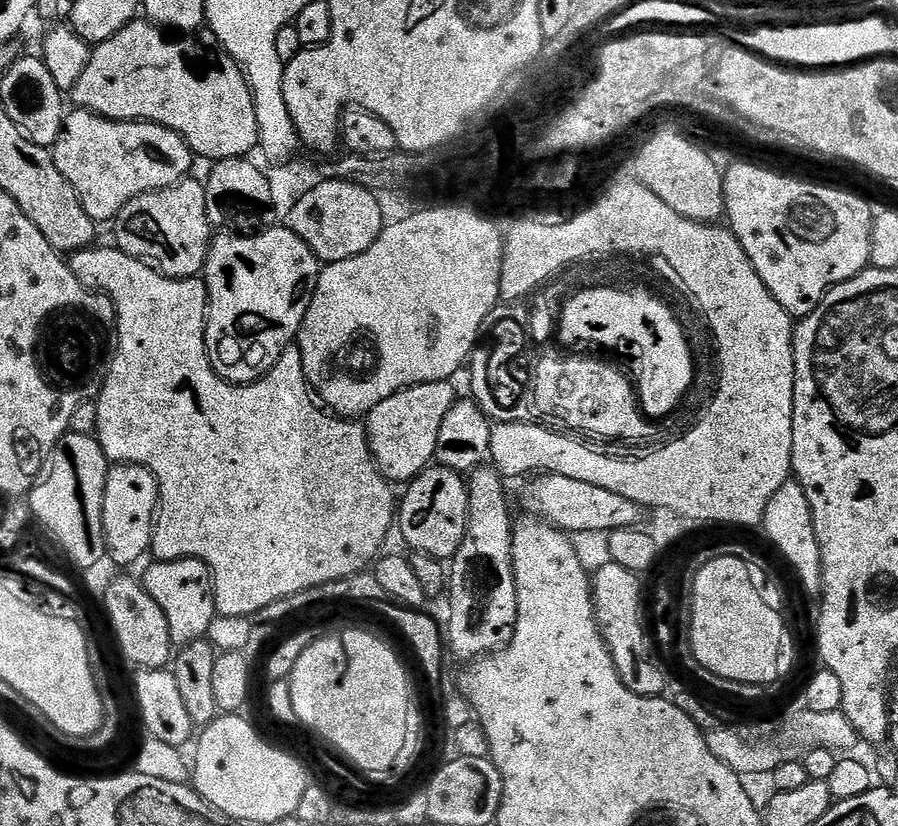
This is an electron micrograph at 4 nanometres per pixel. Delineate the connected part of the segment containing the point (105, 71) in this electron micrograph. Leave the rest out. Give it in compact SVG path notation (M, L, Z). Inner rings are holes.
M137 18L114 38L91 49L82 78L70 90L70 100L77 109L104 116L107 120L135 120L161 124L174 130L188 143L196 156L229 160L244 158L256 152L260 143L258 114L254 110L254 94L250 90L240 63L215 43L203 44L200 38L177 38L165 29Z

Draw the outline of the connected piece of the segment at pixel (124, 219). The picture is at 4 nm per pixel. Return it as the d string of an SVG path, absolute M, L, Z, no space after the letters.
M191 178L126 202L126 206L116 215L114 227L115 247L151 264L157 272L172 280L191 280L203 273L214 235L214 221L206 210L206 190L203 183Z

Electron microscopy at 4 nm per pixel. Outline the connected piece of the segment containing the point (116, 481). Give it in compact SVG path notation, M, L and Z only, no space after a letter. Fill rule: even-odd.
M112 464L106 478L104 495L104 542L106 556L116 564L136 564L149 555L156 513L160 507L160 487L150 470L137 464Z

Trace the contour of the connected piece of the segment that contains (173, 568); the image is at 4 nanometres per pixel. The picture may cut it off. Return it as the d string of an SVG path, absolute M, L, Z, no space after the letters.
M156 560L142 575L144 588L162 606L162 614L166 614L166 622L170 626L173 645L193 644L207 637L210 622L218 615L216 610L216 583L212 580L212 572L201 560Z

